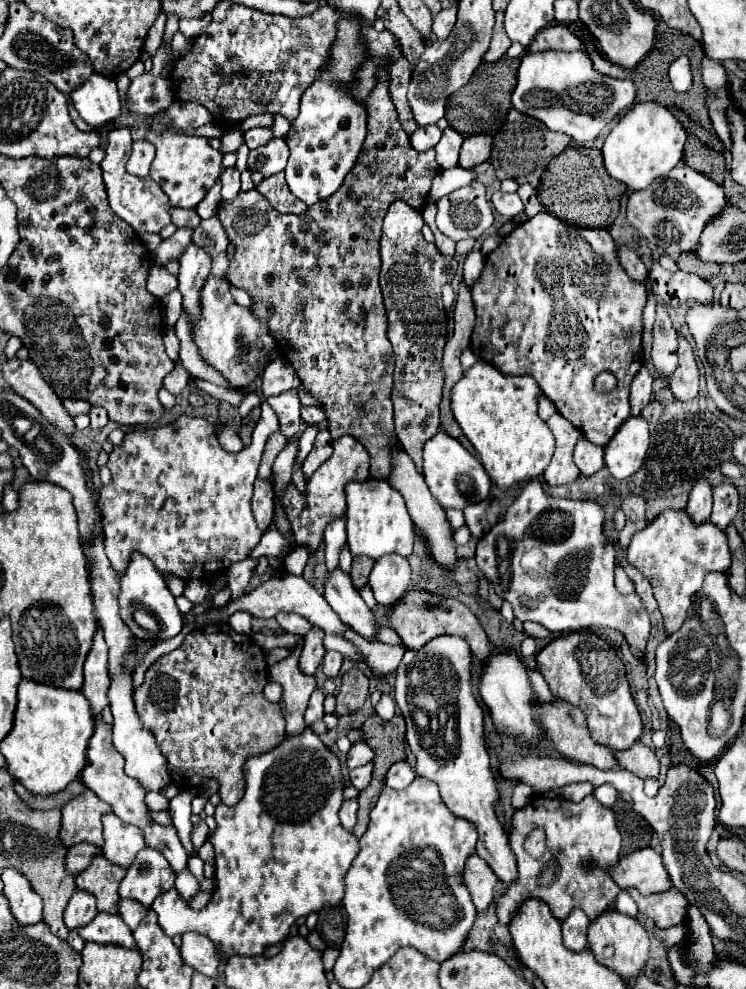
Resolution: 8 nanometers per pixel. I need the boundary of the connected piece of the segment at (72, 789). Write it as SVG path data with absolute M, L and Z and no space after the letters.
M76 779L74 783L70 783L66 787L66 791L60 791L60 795L34 795L32 791L28 791L20 783L16 783L16 791L18 791L18 795L22 797L22 801L28 807L34 807L34 809L56 809L56 807L62 807L66 801L70 801L76 793L86 791L86 785L82 785L80 779Z

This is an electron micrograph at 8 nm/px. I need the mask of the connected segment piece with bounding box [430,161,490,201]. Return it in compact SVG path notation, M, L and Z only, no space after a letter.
M488 161L478 165L474 171L468 171L468 169L462 169L462 167L454 167L454 169L442 169L434 181L432 181L432 189L430 189L430 199L432 201L438 201L440 197L452 193L454 189L460 189L464 187L466 183L474 181L474 175L476 173L482 173L490 167Z

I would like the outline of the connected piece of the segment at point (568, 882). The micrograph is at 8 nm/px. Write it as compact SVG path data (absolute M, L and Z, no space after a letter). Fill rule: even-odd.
M592 795L584 797L582 801L570 801L570 799L552 799L552 797L532 797L532 801L514 811L512 815L512 829L510 829L510 847L516 855L518 865L518 877L510 887L504 891L500 901L496 903L496 913L502 925L508 925L510 911L518 907L524 899L536 897L550 905L550 911L564 921L566 915L572 909L582 909L590 921L594 921L608 903L616 899L616 895L622 891L612 875L610 865L618 863L620 855L620 831L616 827L616 819L612 809L602 807ZM532 829L544 829L546 831L546 853L542 859L532 859L522 847L522 837Z

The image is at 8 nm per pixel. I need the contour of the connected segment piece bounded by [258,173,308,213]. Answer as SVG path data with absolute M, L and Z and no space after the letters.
M276 173L268 179L264 179L260 185L258 185L258 191L270 201L270 205L280 211L280 213L304 213L308 207L306 203L302 203L300 199L296 199L286 181L284 181L284 173Z

